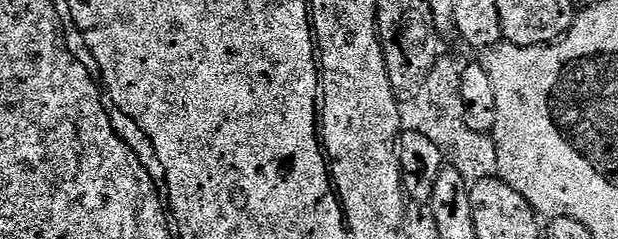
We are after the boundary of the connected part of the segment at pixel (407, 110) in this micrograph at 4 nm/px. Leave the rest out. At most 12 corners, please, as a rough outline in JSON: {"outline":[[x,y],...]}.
{"outline":[[439,56],[402,128],[467,183],[499,176],[498,144],[464,119],[460,65]]}

